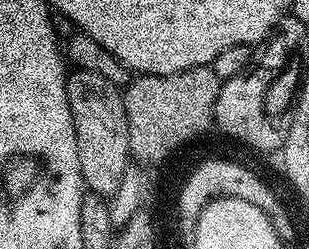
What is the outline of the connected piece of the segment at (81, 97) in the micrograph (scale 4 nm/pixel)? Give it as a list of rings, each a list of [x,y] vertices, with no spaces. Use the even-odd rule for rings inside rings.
[[[77,69],[67,76],[66,92],[69,94],[69,108],[76,132],[82,182],[93,194],[111,197],[130,166],[130,138],[123,94],[104,77]]]

